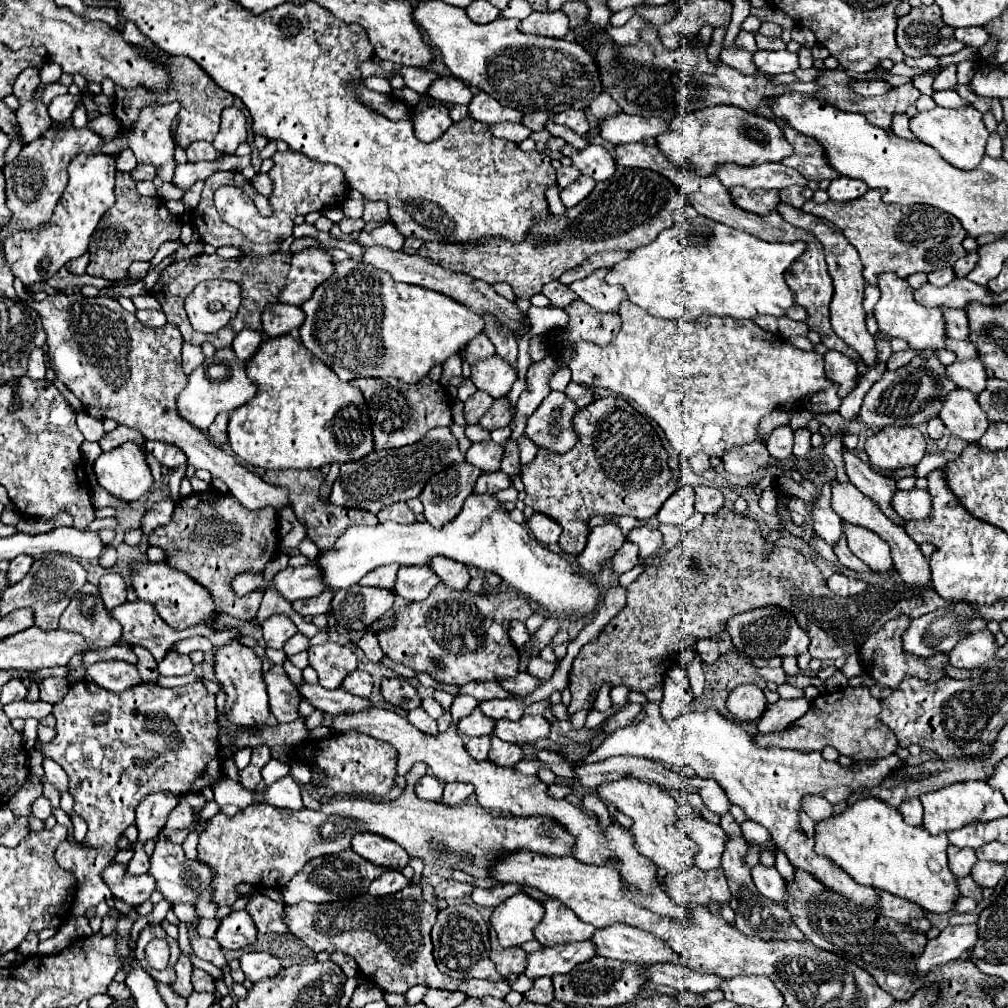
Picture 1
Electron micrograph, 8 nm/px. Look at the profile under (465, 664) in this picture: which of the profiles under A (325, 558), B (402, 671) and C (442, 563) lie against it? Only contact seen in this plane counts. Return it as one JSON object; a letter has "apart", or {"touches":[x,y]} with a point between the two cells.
{"A":{"touches":[520,594]},"B":{"touches":[401,663]},"C":{"touches":[451,587]}}

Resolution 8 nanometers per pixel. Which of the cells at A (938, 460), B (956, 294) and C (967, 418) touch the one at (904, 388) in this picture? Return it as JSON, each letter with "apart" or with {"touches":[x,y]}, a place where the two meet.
{"A":"apart","B":"apart","C":{"touches":[942,400]}}

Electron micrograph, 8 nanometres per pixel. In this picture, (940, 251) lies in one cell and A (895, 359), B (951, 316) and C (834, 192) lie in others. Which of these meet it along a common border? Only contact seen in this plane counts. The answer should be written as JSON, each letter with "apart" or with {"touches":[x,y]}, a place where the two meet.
{"A":"apart","B":"apart","C":{"touches":[851,199]}}

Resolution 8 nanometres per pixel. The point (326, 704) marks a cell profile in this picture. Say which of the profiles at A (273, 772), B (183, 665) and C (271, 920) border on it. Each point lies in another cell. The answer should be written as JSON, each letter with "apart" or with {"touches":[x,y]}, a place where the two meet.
{"A":"apart","B":"apart","C":"apart"}

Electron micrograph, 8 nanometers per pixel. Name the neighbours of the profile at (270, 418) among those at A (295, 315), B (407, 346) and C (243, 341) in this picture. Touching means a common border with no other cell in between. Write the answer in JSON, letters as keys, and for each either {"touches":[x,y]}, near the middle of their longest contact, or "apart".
{"A":{"touches":[276,337]},"B":{"touches":[321,361]},"C":{"touches":[257,350]}}

